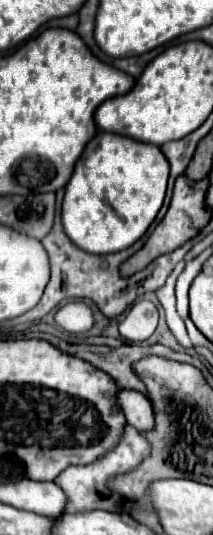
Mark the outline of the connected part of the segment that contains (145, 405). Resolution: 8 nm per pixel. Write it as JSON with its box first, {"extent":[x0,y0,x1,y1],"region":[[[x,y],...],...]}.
{"extent":[118,389,154,431],"region":[[[122,389],[118,393],[120,405],[124,409],[124,415],[128,419],[128,425],[136,427],[138,431],[152,431],[154,429],[154,409],[150,401],[132,389]]]}

